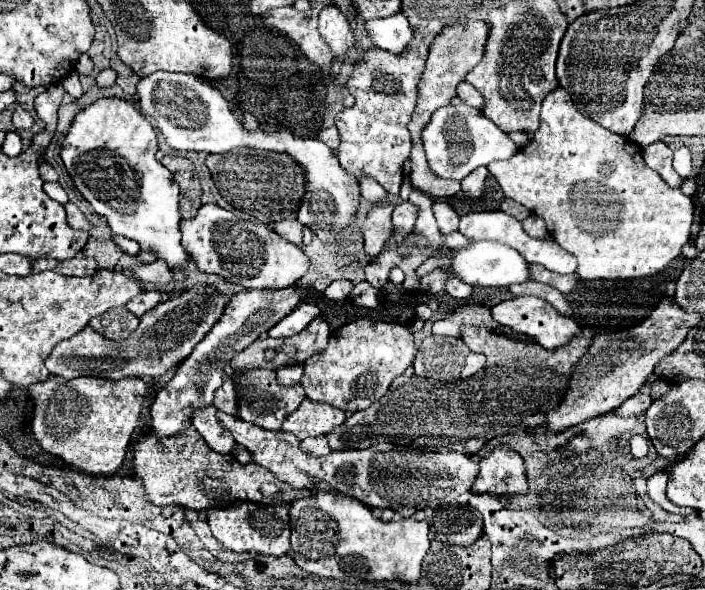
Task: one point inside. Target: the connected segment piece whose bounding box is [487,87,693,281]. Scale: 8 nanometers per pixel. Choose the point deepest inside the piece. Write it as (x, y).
(619, 218)

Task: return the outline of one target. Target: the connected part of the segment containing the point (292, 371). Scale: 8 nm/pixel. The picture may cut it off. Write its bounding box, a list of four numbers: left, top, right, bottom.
[276,365,303,385]

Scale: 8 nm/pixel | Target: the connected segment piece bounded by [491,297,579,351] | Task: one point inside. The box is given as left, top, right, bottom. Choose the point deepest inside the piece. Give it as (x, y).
(532, 316)

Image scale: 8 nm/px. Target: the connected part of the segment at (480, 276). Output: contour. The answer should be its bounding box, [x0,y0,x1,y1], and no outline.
[421,241,531,295]

